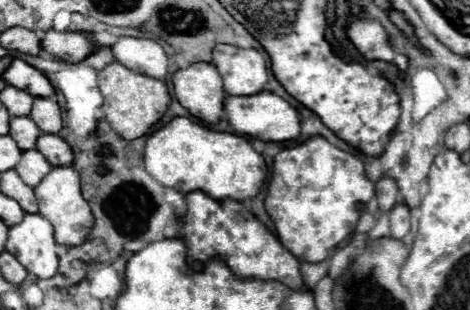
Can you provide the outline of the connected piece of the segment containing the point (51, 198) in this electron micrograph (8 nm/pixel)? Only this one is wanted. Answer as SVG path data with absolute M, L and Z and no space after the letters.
M71 165L53 167L41 179L41 183L35 187L35 197L37 197L39 213L45 219L49 219L49 223L53 225L53 229L55 229L55 241L59 245L73 247L73 245L81 245L87 239L87 233L93 227L93 215L91 215L91 209L89 209L87 201L81 197L79 175L77 175L77 171Z

